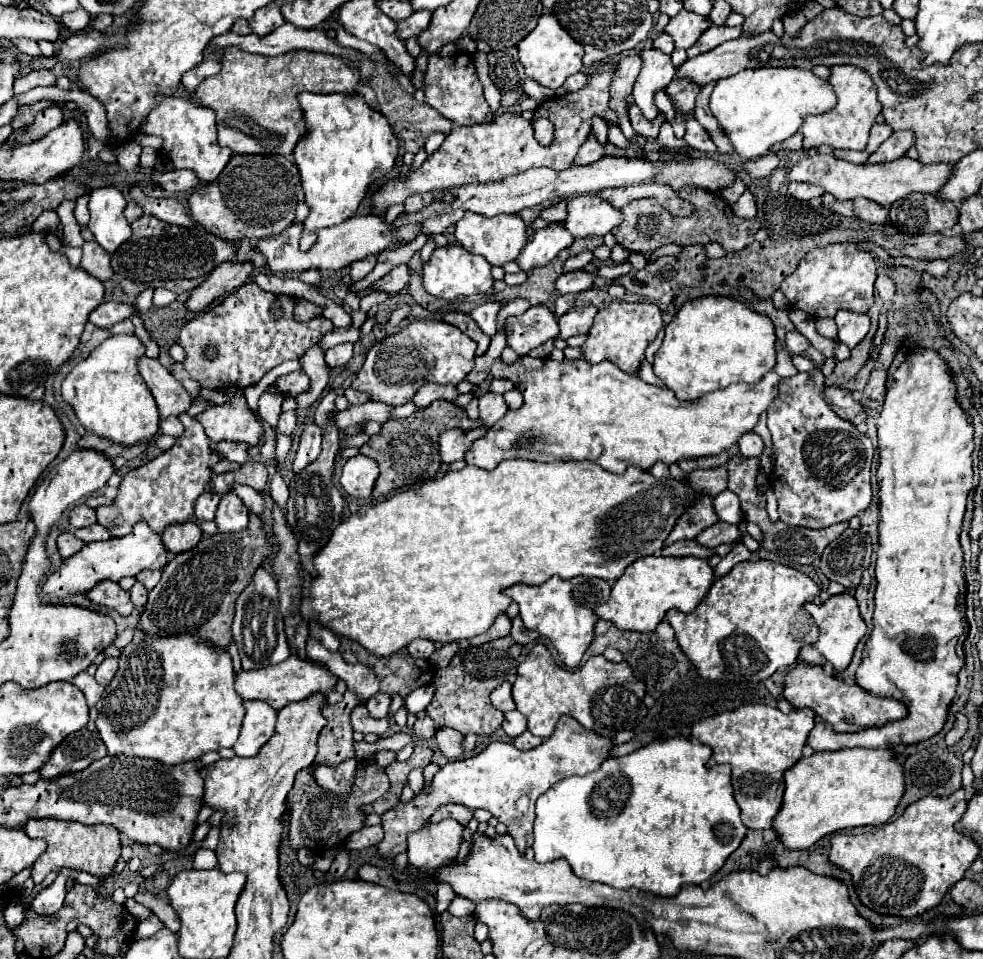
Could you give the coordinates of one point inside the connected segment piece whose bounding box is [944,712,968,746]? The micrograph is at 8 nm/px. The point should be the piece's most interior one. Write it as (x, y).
(961, 724)

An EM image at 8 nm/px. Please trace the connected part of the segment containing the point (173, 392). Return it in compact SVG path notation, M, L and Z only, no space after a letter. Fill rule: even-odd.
M142 356L138 360L138 372L144 378L144 382L148 384L150 392L158 404L160 418L166 418L170 414L178 416L190 408L190 404L192 404L190 394L162 364L158 364L158 360Z

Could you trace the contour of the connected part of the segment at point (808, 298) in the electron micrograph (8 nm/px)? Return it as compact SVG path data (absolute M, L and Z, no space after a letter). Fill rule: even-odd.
M836 242L824 248L814 248L804 256L798 268L784 278L780 286L792 308L804 310L812 318L834 318L840 308L852 312L868 312L874 302L876 260L870 252L858 250L850 242Z

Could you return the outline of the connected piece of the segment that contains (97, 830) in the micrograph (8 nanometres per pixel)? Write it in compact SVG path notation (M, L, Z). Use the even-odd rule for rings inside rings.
M28 820L24 832L30 838L46 840L46 852L32 866L34 884L42 884L46 874L58 872L60 868L74 868L88 872L96 878L106 878L112 874L120 858L120 838L118 830L112 826L84 826L78 822L60 822L60 820Z

